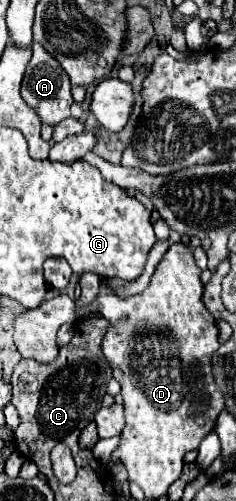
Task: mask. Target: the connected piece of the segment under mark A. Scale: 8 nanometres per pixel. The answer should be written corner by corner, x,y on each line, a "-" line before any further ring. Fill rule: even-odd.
32,44
32,50
34,50
34,54
32,54
32,60
22,78
20,94
22,94
24,102
28,106
32,106
32,110
36,110
42,124
56,126
58,122
62,122
64,118
70,116
70,106
74,104
72,94
70,94
70,78
68,78
68,74
64,74
64,70
56,62
56,58
52,58
40,44

